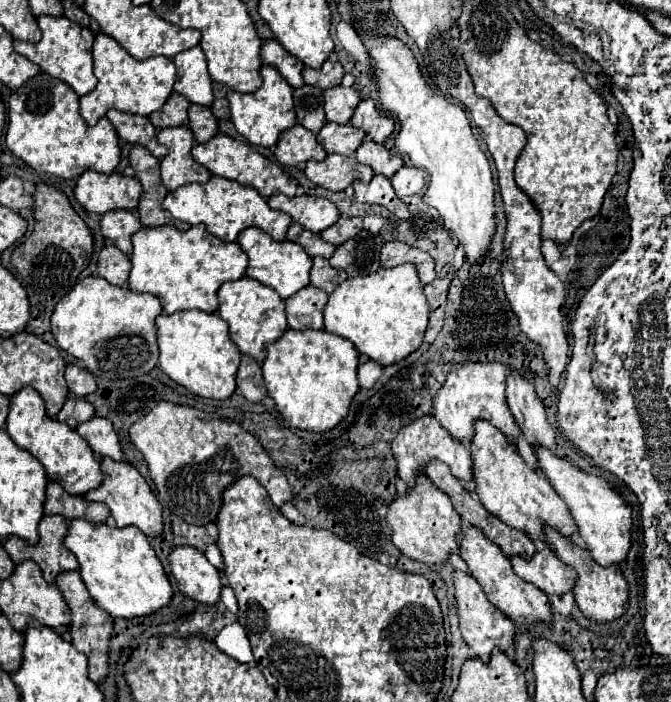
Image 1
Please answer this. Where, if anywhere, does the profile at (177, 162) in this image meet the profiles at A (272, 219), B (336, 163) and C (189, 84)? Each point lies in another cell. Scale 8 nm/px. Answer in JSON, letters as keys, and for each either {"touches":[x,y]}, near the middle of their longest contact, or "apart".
{"A":{"touches":[189,183]},"B":"apart","C":"apart"}

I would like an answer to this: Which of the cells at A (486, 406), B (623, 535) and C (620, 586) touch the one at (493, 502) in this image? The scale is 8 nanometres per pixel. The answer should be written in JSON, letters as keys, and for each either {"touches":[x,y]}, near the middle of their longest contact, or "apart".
{"A":{"touches":[494,427]},"B":{"touches":[560,498]},"C":{"touches":[556,529]}}

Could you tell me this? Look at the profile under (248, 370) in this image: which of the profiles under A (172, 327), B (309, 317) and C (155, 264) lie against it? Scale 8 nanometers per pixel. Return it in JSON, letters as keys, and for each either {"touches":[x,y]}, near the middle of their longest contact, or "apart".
{"A":{"touches":[236,372]},"B":"apart","C":"apart"}

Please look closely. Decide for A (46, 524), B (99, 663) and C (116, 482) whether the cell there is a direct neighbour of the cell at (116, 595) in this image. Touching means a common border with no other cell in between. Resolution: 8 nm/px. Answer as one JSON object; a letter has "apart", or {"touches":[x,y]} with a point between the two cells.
{"A":{"touches":[68,548]},"B":{"touches":[91,597]},"C":{"touches":[131,526]}}

